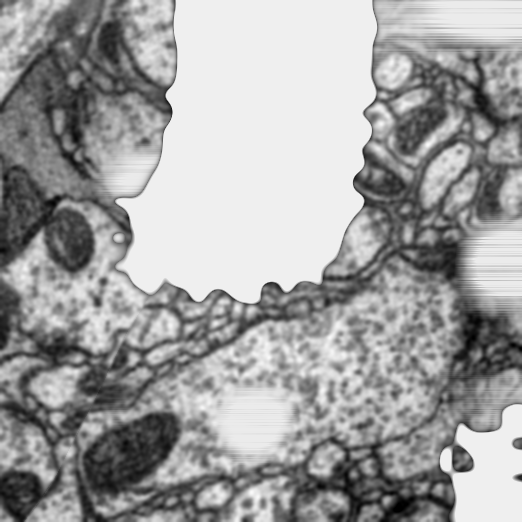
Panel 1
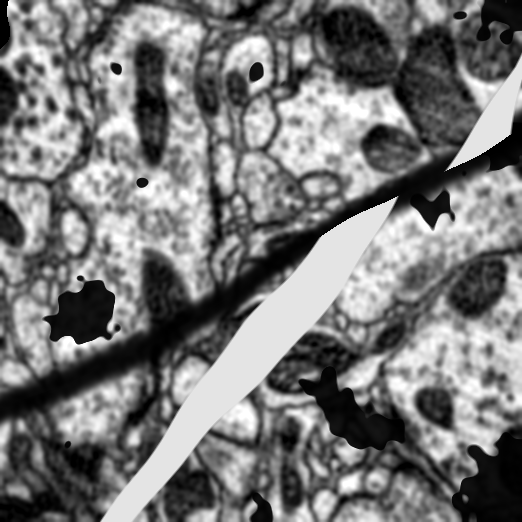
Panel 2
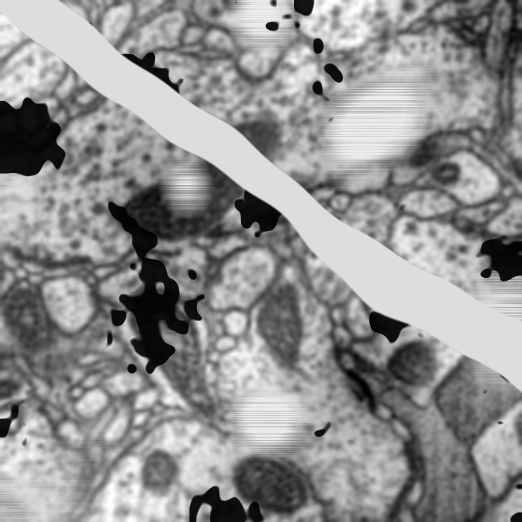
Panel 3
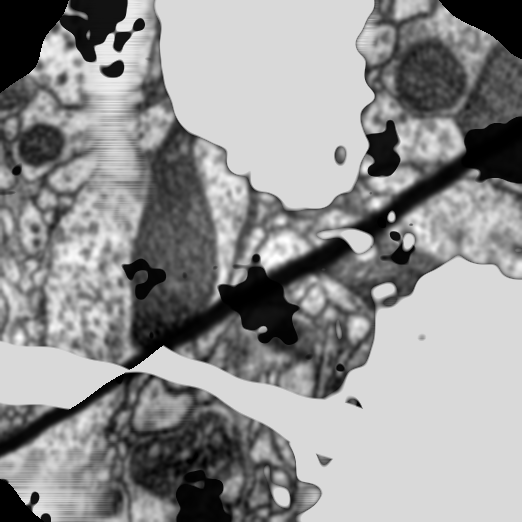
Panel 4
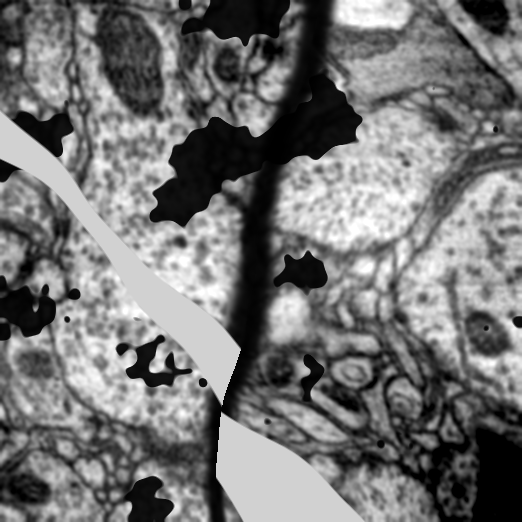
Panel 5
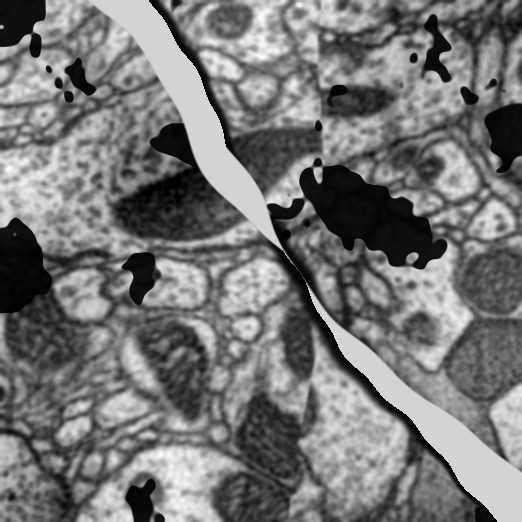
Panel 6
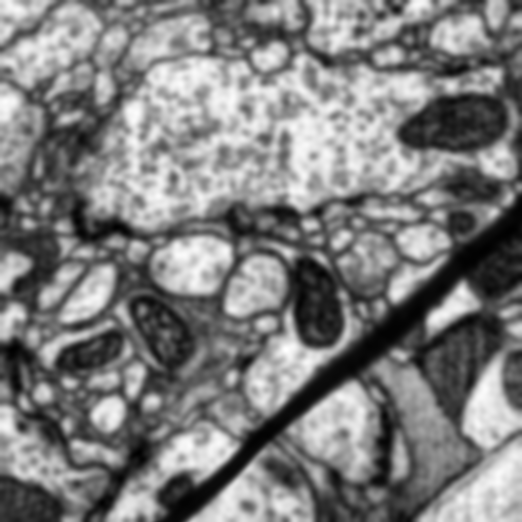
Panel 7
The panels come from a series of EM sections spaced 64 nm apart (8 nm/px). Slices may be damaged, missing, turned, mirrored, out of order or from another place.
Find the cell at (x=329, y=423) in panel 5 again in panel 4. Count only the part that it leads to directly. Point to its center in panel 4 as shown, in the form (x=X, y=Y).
(x=156, y=407)

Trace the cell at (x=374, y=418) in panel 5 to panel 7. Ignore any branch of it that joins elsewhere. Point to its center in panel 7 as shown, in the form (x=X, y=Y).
(x=110, y=380)

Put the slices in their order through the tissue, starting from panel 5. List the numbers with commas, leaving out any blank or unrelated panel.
5, 1, 7, 2, 3, 6, 4

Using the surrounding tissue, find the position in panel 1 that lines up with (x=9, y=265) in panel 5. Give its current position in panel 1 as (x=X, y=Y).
(x=320, y=506)

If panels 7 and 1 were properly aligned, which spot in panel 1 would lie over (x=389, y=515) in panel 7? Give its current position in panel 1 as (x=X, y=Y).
(x=51, y=57)

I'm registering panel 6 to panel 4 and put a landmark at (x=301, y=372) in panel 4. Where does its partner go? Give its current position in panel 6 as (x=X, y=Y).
(x=151, y=402)

